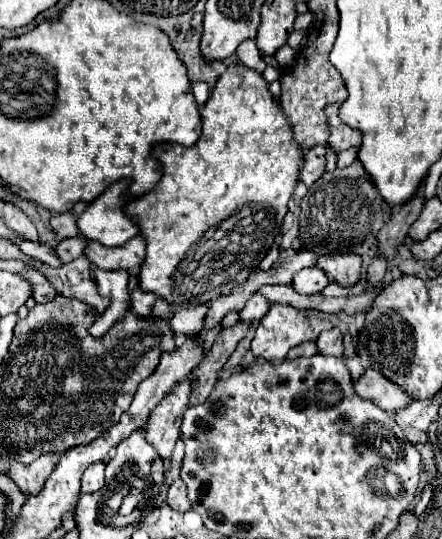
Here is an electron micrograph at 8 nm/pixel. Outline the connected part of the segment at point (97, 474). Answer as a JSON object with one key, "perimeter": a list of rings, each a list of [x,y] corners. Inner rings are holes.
{"perimeter":[[[95,463],[89,465],[87,471],[83,473],[81,481],[81,491],[83,493],[95,493],[105,485],[105,463]]]}

